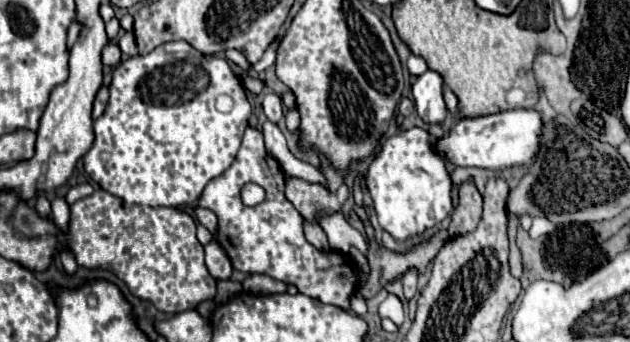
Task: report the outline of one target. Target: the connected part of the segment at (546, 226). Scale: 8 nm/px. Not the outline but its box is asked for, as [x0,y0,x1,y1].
[529,217,555,239]

